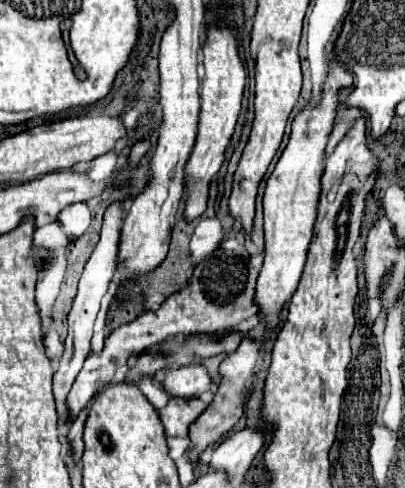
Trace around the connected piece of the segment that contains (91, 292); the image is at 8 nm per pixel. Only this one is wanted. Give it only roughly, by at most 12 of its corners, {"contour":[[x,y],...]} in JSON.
{"contour":[[122,202],[104,214],[100,242],[78,284],[54,374],[60,420],[88,356],[92,328],[116,270]]}

